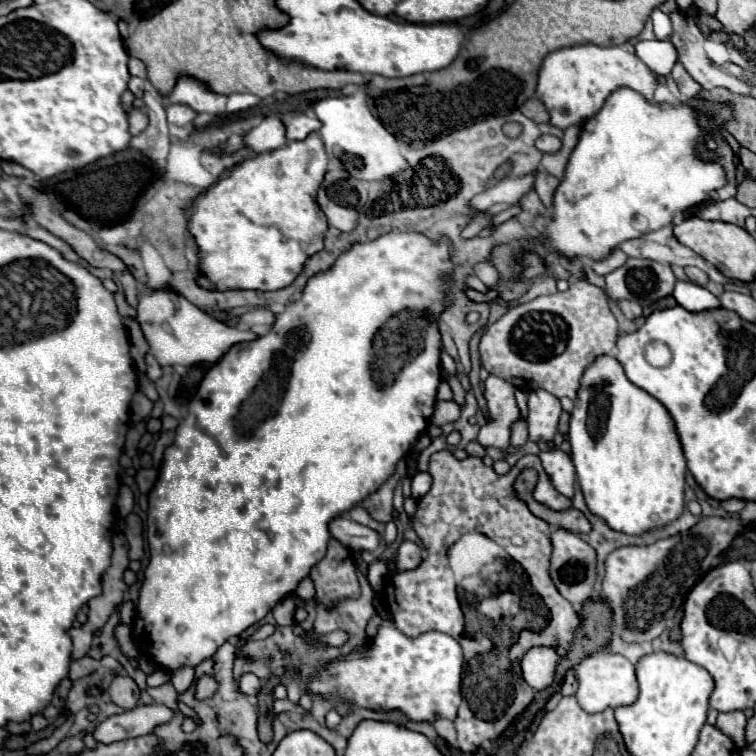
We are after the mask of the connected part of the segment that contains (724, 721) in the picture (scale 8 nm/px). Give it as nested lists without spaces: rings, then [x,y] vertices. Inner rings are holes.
[[[722,712],[718,714],[716,728],[724,732],[738,748],[746,746],[746,716],[744,712]]]

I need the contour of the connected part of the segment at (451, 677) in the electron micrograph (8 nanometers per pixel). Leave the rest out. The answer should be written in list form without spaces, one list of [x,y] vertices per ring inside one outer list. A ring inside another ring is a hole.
[[[382,624],[376,638],[364,646],[364,656],[350,654],[344,660],[332,662],[306,690],[326,698],[346,700],[336,708],[340,716],[346,716],[350,702],[354,702],[368,708],[400,708],[412,720],[434,722],[436,716],[454,720],[462,700],[462,662],[460,644],[448,634],[426,632],[418,638],[408,638],[392,624]]]

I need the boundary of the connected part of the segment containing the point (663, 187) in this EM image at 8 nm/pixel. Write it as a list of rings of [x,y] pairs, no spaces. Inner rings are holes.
[[[630,88],[612,92],[602,110],[582,126],[582,136],[572,150],[566,174],[554,192],[552,216],[548,218],[542,236],[536,240],[524,240],[520,244],[520,280],[534,282],[536,278],[542,278],[548,270],[546,254],[552,252],[564,258],[604,260],[622,242],[640,238],[670,224],[674,212],[684,212],[704,202],[708,198],[708,192],[722,188],[726,184],[722,166],[714,162],[702,162],[694,156],[694,144],[698,140],[706,140],[706,146],[710,150],[716,148],[714,140],[698,126],[698,118],[692,106],[652,104]]]

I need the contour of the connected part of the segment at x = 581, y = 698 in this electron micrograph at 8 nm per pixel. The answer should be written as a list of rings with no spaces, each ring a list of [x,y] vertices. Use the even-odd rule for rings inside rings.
[[[598,650],[598,652],[586,656],[576,666],[576,674],[578,674],[576,700],[590,714],[602,712],[604,708],[618,708],[620,704],[632,704],[638,696],[638,682],[636,682],[634,664],[620,654],[612,654],[608,650]]]

